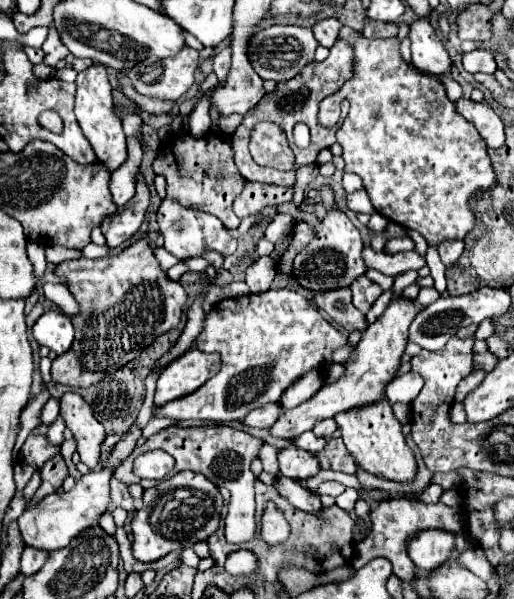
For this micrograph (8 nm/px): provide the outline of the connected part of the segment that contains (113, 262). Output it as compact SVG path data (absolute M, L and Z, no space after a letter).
M146 239L136 241L120 255L106 255L100 259L74 259L64 261L56 267L58 277L66 277L70 281L68 289L80 305L80 315L72 317L76 339L68 353L56 357L52 361L52 381L68 387L90 387L102 381L106 375L124 367L128 361L138 357L156 337L174 329L180 323L182 307L186 303L186 291L178 281L168 279L166 271L156 261L152 247Z

